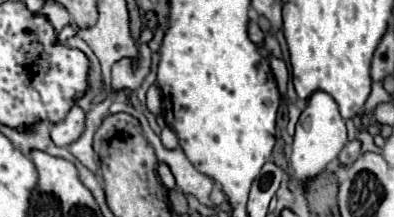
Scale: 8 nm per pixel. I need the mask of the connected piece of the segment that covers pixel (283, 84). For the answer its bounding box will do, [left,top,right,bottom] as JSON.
[271,57,287,97]

